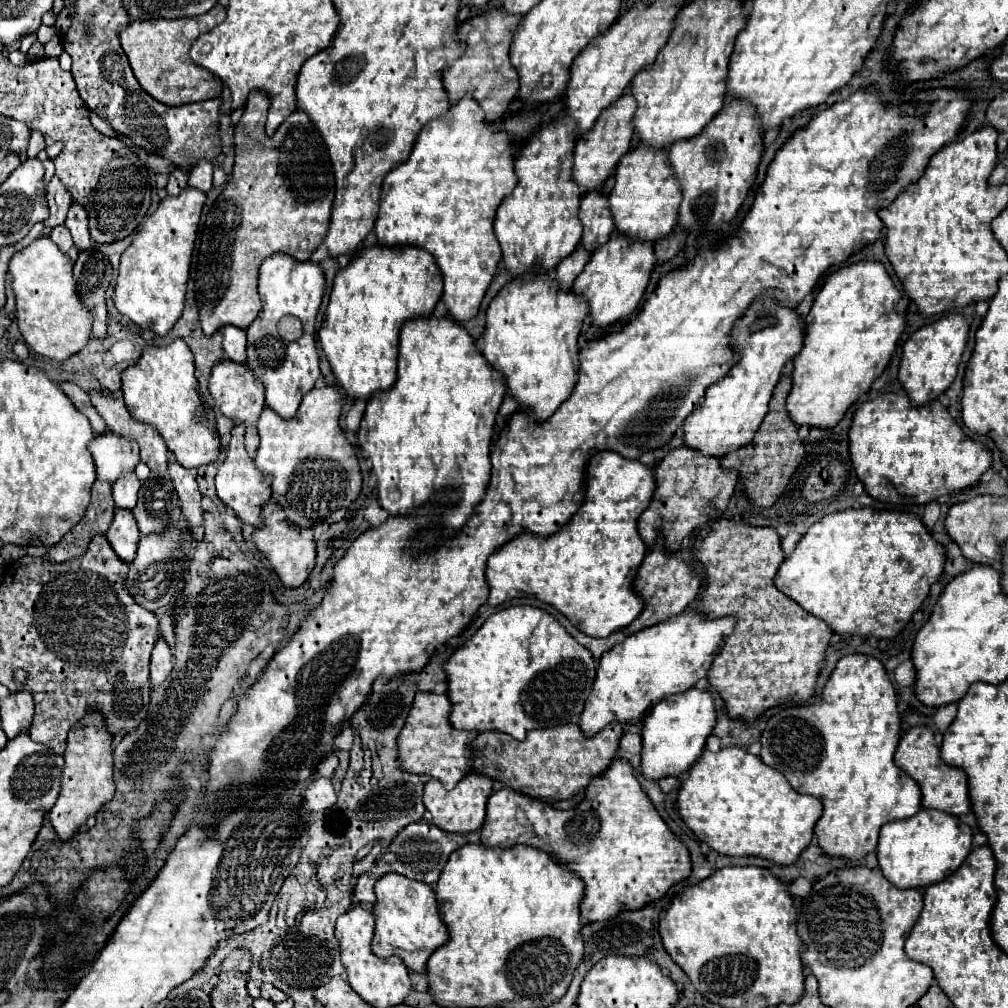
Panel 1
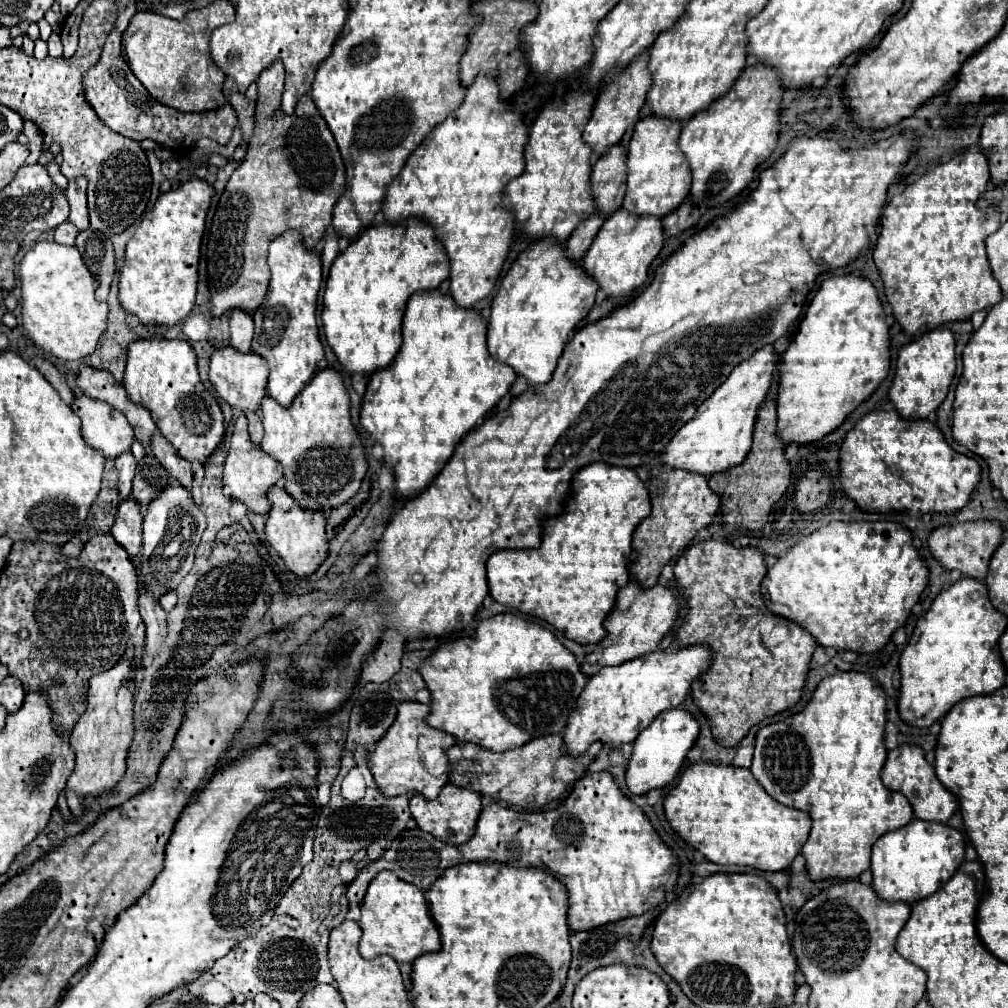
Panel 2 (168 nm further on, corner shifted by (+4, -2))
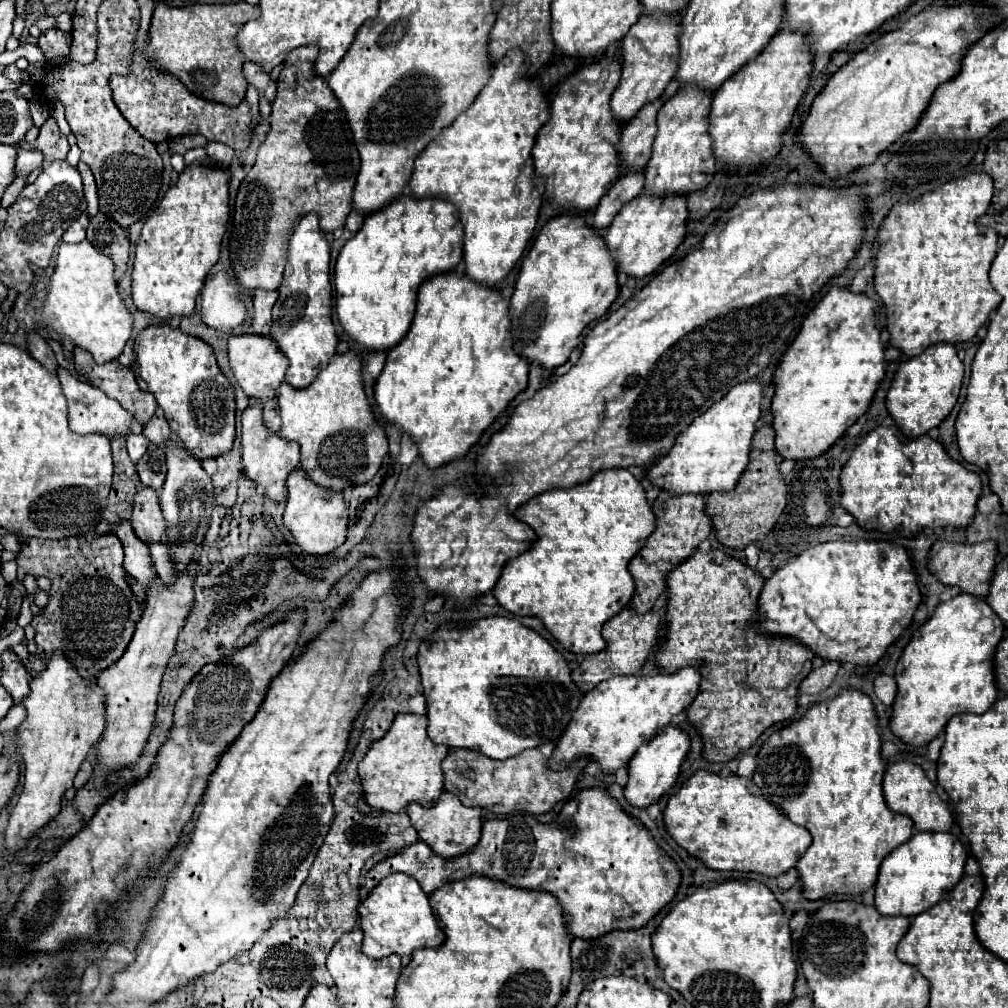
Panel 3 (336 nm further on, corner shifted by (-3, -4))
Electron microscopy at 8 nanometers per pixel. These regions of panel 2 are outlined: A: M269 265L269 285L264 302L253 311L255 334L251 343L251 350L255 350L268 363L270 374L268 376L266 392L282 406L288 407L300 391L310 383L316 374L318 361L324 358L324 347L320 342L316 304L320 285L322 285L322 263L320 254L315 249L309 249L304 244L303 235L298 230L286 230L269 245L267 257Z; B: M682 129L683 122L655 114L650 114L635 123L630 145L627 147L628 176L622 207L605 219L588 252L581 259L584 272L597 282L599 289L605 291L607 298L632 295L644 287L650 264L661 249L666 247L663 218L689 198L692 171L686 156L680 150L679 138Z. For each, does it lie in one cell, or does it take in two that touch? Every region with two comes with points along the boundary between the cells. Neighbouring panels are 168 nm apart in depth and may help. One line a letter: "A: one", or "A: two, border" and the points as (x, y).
A: one
B: two, border (621, 207), (637, 215), (653, 215), (662, 218)

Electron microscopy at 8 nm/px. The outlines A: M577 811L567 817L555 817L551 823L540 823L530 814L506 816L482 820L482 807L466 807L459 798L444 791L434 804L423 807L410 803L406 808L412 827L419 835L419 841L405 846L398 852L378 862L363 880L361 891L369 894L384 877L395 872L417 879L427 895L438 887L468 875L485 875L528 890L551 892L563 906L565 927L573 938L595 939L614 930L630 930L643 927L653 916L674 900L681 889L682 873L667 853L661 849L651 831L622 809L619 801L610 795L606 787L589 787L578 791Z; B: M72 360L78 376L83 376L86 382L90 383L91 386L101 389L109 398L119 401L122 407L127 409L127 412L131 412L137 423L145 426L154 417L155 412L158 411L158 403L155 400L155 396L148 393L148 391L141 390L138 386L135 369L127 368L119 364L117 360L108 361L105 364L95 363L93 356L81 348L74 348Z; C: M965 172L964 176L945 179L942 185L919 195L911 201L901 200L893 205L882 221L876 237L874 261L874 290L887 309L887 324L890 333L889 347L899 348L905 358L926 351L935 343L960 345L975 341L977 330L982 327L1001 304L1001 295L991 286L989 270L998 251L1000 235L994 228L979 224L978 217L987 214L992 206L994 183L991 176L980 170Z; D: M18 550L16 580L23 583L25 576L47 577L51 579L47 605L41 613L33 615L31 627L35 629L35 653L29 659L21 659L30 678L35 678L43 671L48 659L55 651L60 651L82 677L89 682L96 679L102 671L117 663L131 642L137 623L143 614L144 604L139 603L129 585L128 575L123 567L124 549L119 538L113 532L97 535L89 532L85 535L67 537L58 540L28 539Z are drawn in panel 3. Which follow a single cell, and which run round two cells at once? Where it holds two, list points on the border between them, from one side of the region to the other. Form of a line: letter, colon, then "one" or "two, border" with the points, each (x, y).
A: two, border (484, 821), (479, 839), (472, 849), (451, 858), (445, 858), (426, 842), (419, 840)
B: one
C: one
D: one

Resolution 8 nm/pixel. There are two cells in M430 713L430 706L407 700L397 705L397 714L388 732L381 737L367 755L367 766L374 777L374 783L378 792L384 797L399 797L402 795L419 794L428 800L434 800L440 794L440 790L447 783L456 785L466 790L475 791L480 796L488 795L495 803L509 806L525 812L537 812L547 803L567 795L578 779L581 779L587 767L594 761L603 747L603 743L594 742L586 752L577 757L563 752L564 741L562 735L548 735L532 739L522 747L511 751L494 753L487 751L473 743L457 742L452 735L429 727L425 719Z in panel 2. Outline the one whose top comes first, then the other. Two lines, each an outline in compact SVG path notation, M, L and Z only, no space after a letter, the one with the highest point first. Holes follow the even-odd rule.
M407 700L397 705L397 714L388 732L381 737L367 755L367 766L374 777L378 792L384 797L419 794L434 800L447 785L449 762L446 753L457 740L452 735L429 727L425 719L430 706Z
M548 735L532 739L522 747L511 751L494 753L473 743L455 742L446 753L449 762L447 780L466 790L475 791L480 796L488 795L495 803L525 812L537 812L547 803L567 795L587 767L594 761L603 743L594 742L586 752L577 757L563 752L562 735Z

